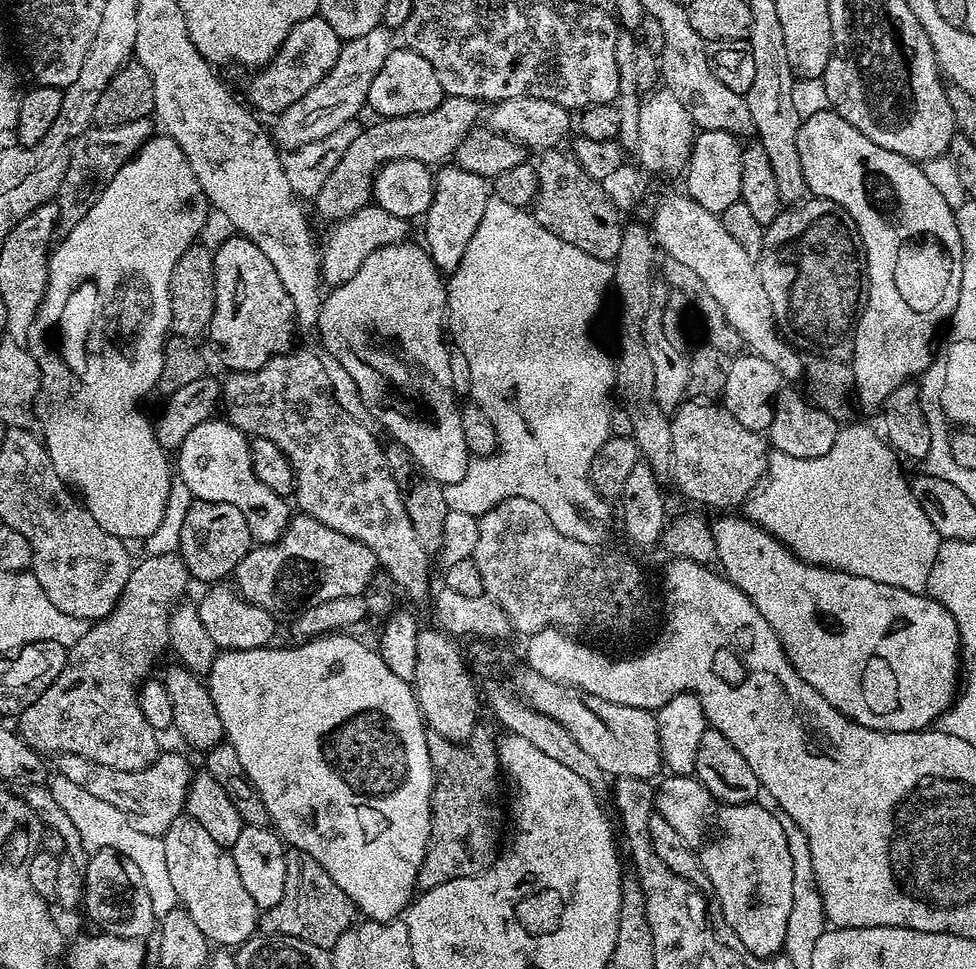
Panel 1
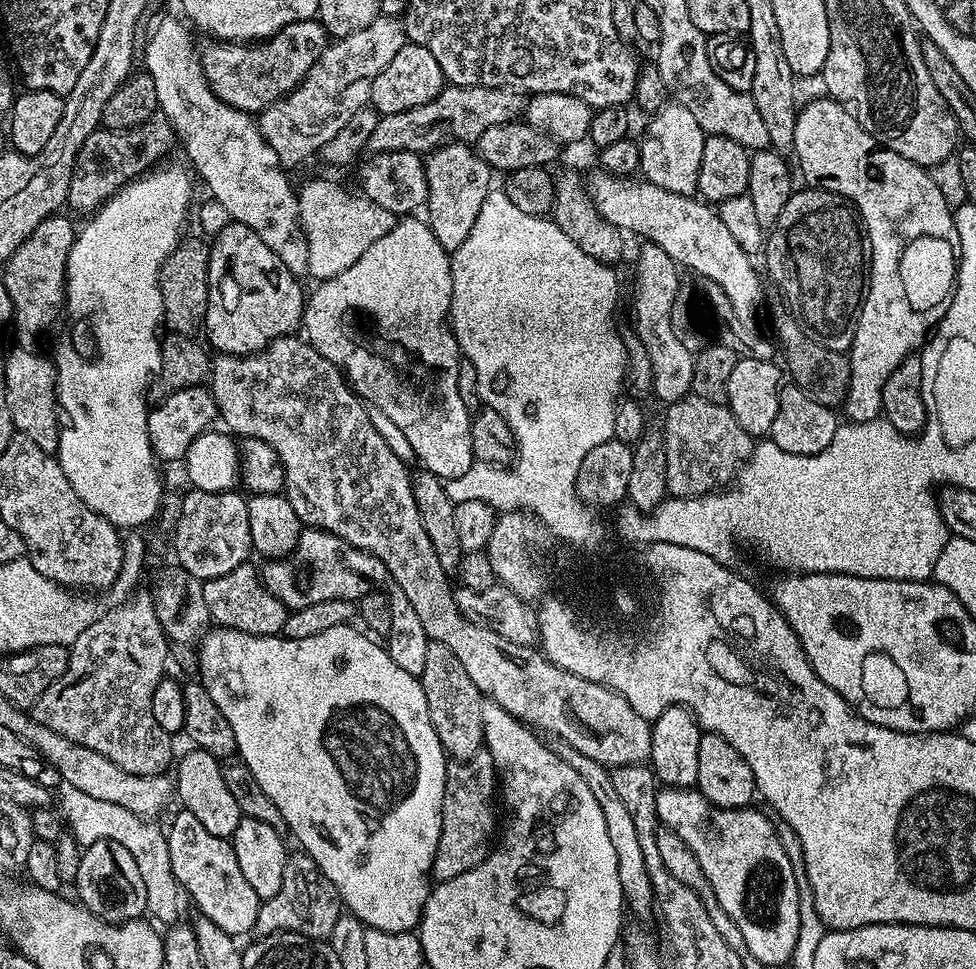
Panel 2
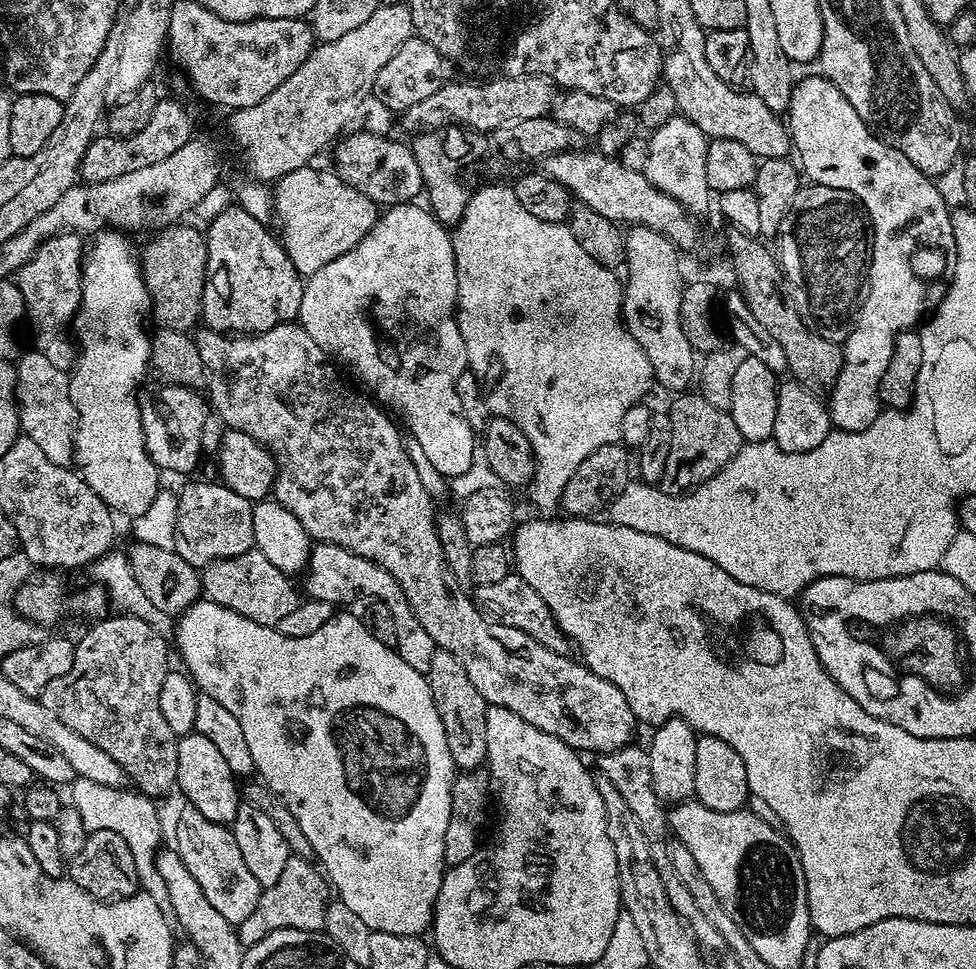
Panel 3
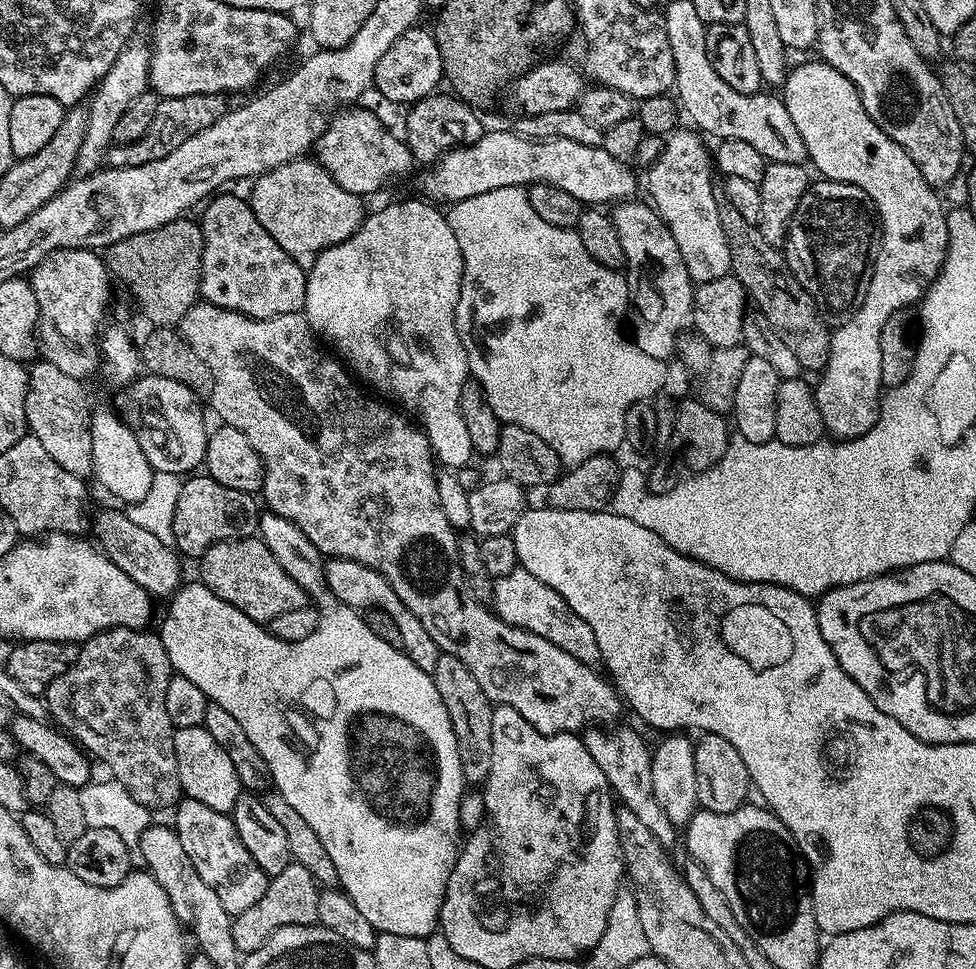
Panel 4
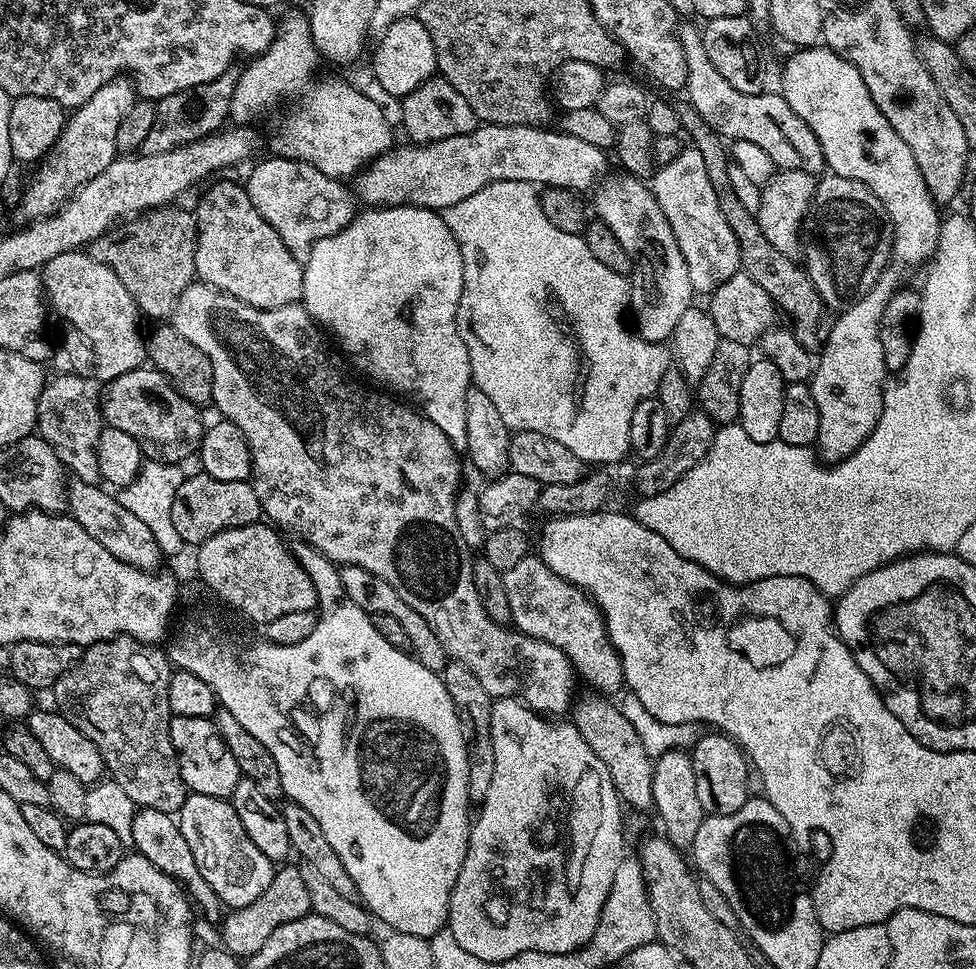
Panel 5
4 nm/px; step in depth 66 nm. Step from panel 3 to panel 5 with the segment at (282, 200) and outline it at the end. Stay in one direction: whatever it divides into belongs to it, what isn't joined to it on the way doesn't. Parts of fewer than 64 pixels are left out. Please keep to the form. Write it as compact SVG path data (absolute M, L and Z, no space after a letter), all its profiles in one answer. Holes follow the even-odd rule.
M275 154L269 157L269 160L254 165L246 179L250 202L254 202L254 210L258 210L274 230L278 230L278 238L282 238L286 250L303 262L314 242L338 234L338 230L352 221L358 211L358 200L347 183L322 174L322 170L306 162Z

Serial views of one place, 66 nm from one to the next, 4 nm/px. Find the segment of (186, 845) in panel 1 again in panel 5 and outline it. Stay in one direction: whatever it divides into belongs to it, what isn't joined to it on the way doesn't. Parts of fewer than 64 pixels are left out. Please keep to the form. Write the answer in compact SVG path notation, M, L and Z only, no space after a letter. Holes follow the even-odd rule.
M189 792L179 810L178 823L182 838L186 838L190 846L190 854L194 854L194 862L198 862L202 878L206 878L221 905L229 909L250 906L250 902L254 902L254 898L258 898L258 894L270 886L274 862L266 858L266 854L262 854L254 842L250 842L250 834L246 834L231 799L219 800L210 798L208 794Z

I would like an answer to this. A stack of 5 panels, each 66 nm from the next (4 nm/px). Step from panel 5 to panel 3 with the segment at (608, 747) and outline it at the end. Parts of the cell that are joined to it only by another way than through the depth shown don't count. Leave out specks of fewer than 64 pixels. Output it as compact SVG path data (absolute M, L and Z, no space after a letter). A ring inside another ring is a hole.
M629 746L627 748L619 748L613 752L603 753L599 757L600 767L598 772L610 778L611 784L622 794L623 801L630 806L630 810L634 813L634 818L638 818L638 826L642 826L642 834L646 834L646 842L650 846L650 854L654 858L654 866L658 870L658 874L664 883L666 890L666 898L670 902L670 906L674 906L674 910L681 918L690 919L690 931L696 937L696 943L705 949L724 948L724 939L722 934L718 934L718 930L714 930L714 926L710 926L710 918L706 918L698 910L698 902L694 902L694 897L690 895L690 890L686 890L686 886L682 886L682 882L678 882L678 874L674 874L674 866L670 866L670 854L668 853L668 842L670 839L670 829L668 827L669 809L665 807L658 798L658 794L654 794L654 778L650 774L650 758L648 757L647 747Z

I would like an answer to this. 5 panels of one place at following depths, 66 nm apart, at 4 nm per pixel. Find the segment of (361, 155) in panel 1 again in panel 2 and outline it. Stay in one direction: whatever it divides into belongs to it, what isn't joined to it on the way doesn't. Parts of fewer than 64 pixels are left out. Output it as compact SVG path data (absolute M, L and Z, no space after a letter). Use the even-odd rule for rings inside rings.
M446 86L431 100L414 110L398 114L383 114L370 134L367 151L415 152L427 154L449 142L475 142L490 126L513 123L523 113L526 100L511 88L483 88L482 86Z

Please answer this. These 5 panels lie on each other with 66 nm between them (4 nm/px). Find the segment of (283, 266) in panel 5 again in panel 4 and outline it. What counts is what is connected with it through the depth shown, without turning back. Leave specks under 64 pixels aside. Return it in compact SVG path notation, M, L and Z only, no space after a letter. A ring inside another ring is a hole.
M216 194L211 197L203 205L204 217L199 217L198 223L202 230L202 238L204 239L204 249L202 250L202 274L200 275L200 296L205 301L219 308L225 308L231 312L240 312L244 316L249 316L255 320L265 320L266 318L274 318L278 314L290 314L291 312L300 312L304 307L304 299L306 298L306 282L308 281L305 269L298 266L298 262L294 262L294 258L290 258L290 254L286 254L286 250L282 250L282 246L278 246L278 242L274 242L274 238L270 238L270 234L266 234L266 226L262 226L262 222L258 222L258 218L254 214L251 203L247 199L244 200L240 196L220 196L224 194Z

